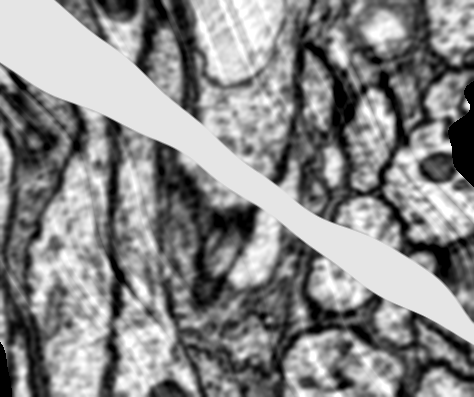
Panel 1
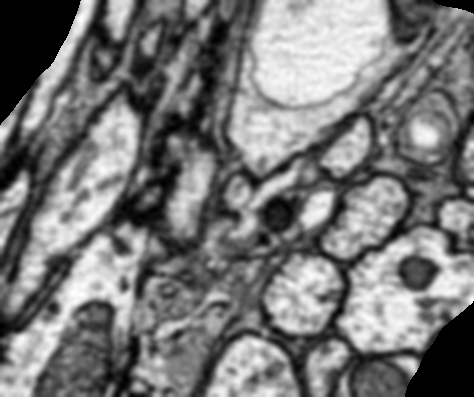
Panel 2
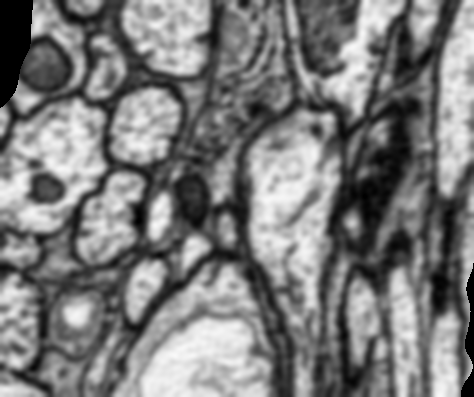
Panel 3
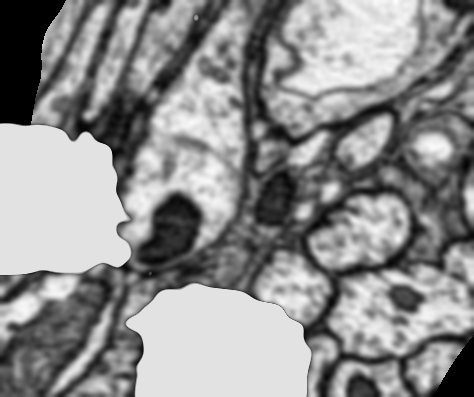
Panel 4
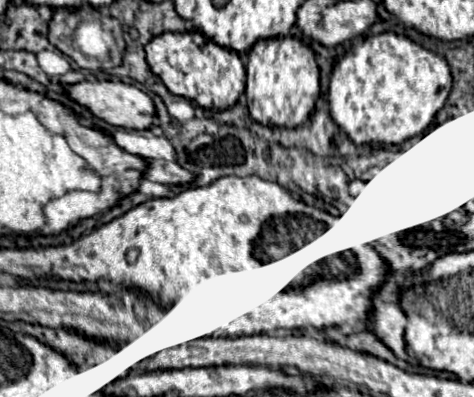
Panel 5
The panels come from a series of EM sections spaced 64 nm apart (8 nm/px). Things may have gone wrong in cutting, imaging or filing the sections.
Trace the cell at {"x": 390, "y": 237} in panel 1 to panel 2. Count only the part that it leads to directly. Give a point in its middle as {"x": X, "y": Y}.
{"x": 302, "y": 297}

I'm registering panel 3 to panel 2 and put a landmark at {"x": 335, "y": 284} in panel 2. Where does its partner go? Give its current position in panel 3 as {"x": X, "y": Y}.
{"x": 115, "y": 147}

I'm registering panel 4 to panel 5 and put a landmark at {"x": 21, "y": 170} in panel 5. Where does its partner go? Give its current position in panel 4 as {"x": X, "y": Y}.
{"x": 349, "y": 40}

